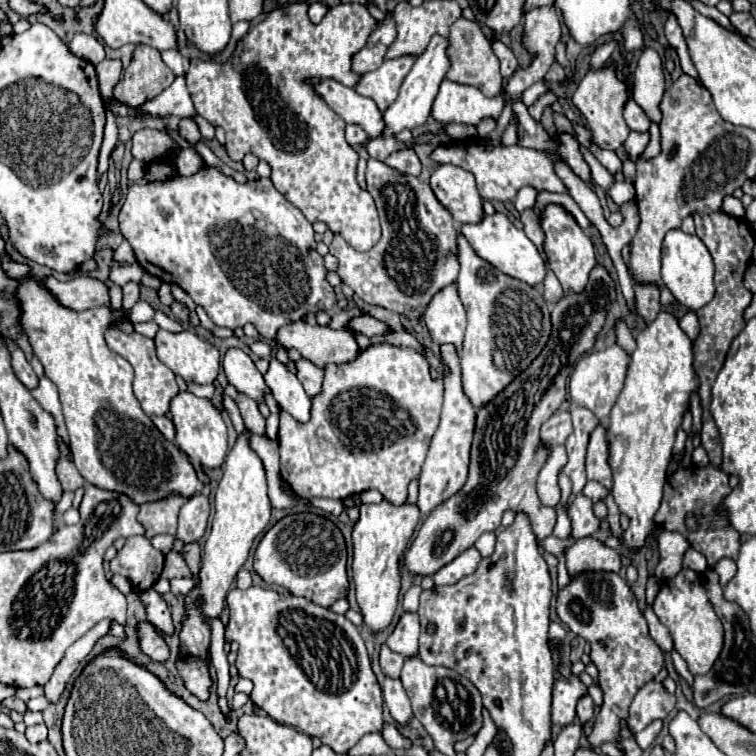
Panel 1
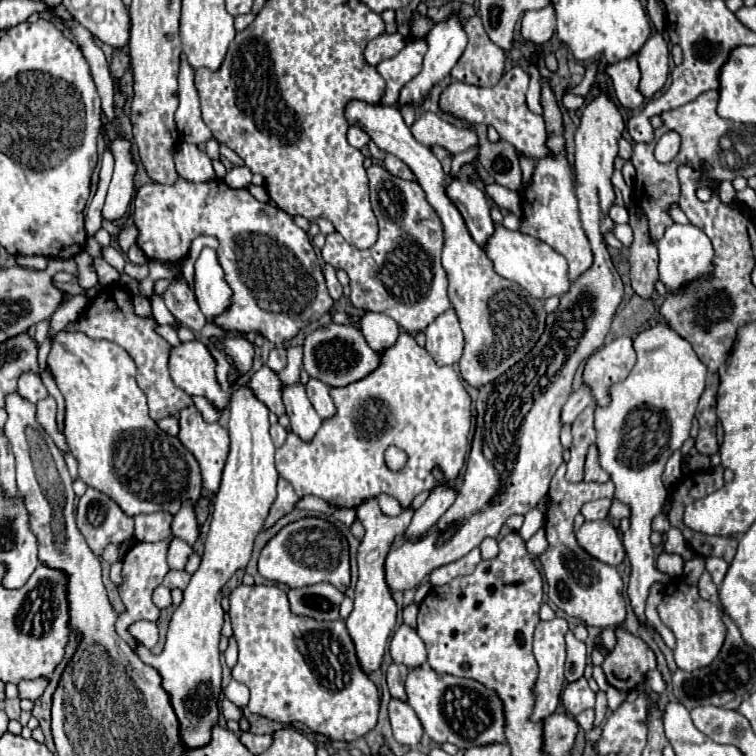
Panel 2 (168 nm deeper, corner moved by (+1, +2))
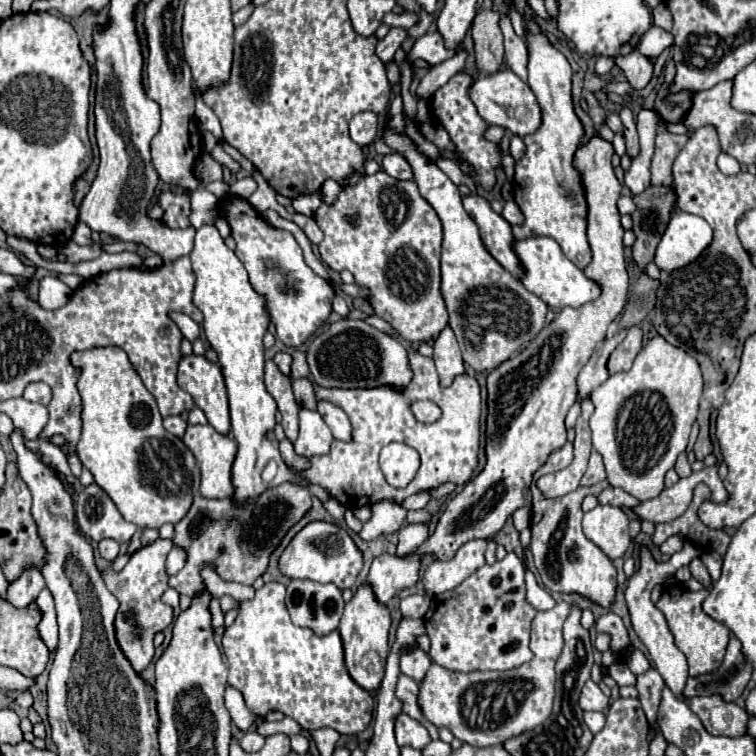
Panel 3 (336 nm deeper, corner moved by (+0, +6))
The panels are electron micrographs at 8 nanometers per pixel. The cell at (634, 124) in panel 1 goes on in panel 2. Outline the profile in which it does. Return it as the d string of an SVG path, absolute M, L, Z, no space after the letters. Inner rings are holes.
M635 56L625 58L621 62L615 62L615 64L609 64L607 74L611 76L613 90L615 90L617 98L619 98L619 102L625 108L639 108L645 102L643 94L639 92L641 72L639 72Z

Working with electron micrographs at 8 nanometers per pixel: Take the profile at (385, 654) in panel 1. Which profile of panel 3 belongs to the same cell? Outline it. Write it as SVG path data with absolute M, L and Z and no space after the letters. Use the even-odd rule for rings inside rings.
M400 674L400 678L398 678L398 688L396 688L396 696L398 696L398 700L402 702L402 710L404 710L408 716L412 716L412 718L416 718L418 722L422 722L422 724L428 728L430 738L436 740L436 738L438 738L438 728L436 728L436 726L430 726L430 722L426 722L426 718L422 718L422 712L418 710L418 702L416 702L418 682L412 680L412 678L406 676L406 674Z

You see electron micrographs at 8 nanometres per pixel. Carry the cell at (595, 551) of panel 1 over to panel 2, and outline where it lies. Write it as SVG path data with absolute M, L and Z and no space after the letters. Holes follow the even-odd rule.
M609 520L585 522L577 530L577 540L593 558L597 558L609 566L617 566L625 558L625 548L623 548L621 536Z

